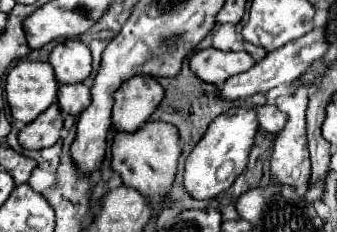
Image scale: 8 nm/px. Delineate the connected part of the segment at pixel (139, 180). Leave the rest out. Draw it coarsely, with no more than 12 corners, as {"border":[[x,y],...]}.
{"border":[[174,124],[114,130],[112,168],[160,208],[180,158]]}

